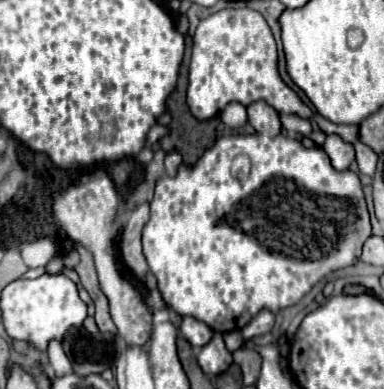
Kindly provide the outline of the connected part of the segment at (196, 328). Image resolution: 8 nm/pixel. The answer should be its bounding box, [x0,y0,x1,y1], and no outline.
[179,315,213,347]

